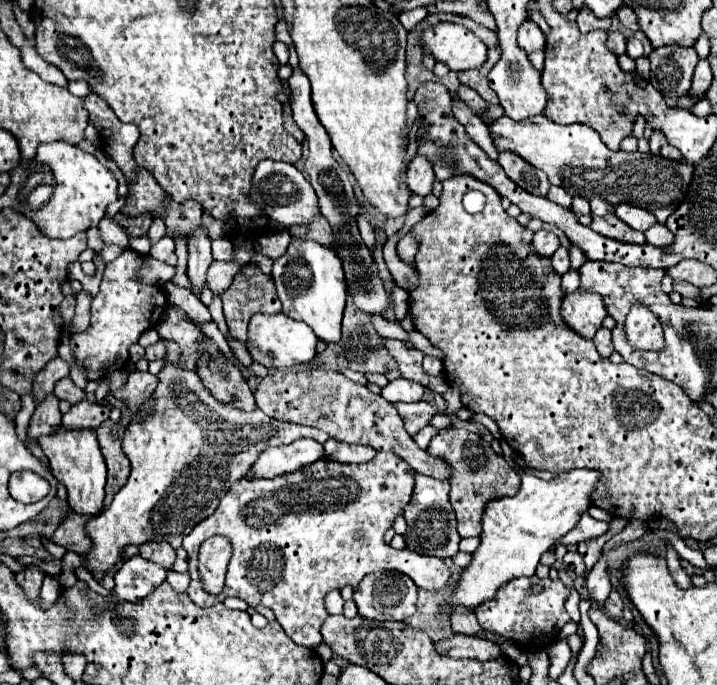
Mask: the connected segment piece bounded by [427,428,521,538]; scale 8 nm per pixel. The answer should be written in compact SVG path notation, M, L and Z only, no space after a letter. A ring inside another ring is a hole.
M443 428L431 438L427 452L431 456L443 458L451 466L449 498L457 514L457 522L459 522L457 530L463 538L481 534L481 518L483 518L485 506L491 500L513 496L519 490L519 482L521 482L519 474L507 464L507 460L501 454L493 452L491 444L483 440L479 434L473 434L469 430L459 430L459 428Z

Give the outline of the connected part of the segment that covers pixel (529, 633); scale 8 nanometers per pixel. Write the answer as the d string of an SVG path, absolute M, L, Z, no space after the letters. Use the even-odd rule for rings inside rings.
M537 576L519 577L501 586L493 600L487 600L481 606L477 606L475 614L483 630L503 634L515 640L523 650L541 650L541 648L547 648L559 636L559 630L569 620L569 614L565 612L565 606L563 606L567 594L569 592L561 580L553 582L549 578L539 580ZM535 584L543 586L539 594L531 594L531 586Z

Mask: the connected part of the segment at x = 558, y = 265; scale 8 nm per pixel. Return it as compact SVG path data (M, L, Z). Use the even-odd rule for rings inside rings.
M559 246L559 248L555 250L555 254L551 256L551 264L553 264L553 270L557 270L559 274L565 274L565 270L571 268L571 266L569 266L569 252L567 252L567 248Z

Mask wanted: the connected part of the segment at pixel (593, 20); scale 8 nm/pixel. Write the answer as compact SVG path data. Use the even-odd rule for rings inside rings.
M583 6L579 10L579 16L577 16L577 26L581 32L589 32L589 30L595 30L595 28L601 28L601 30L609 30L611 26L611 16L607 18L597 18L587 6Z

